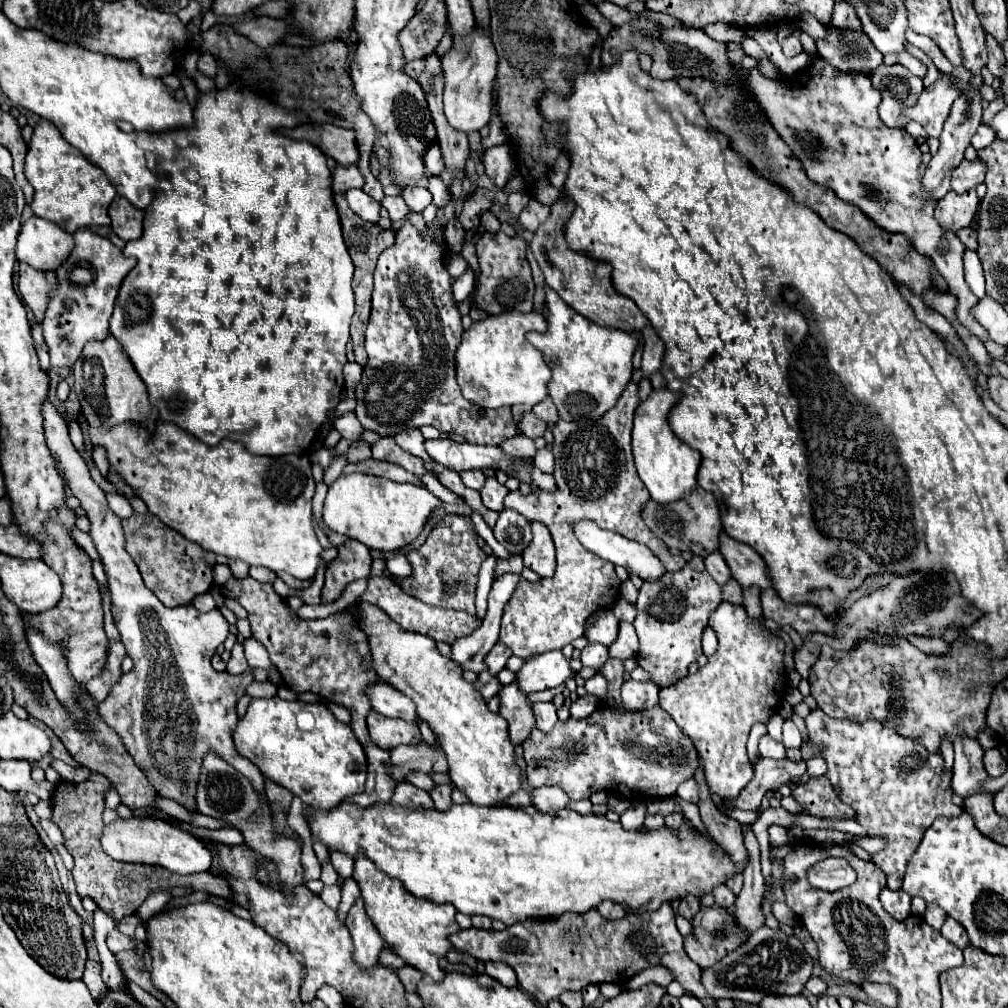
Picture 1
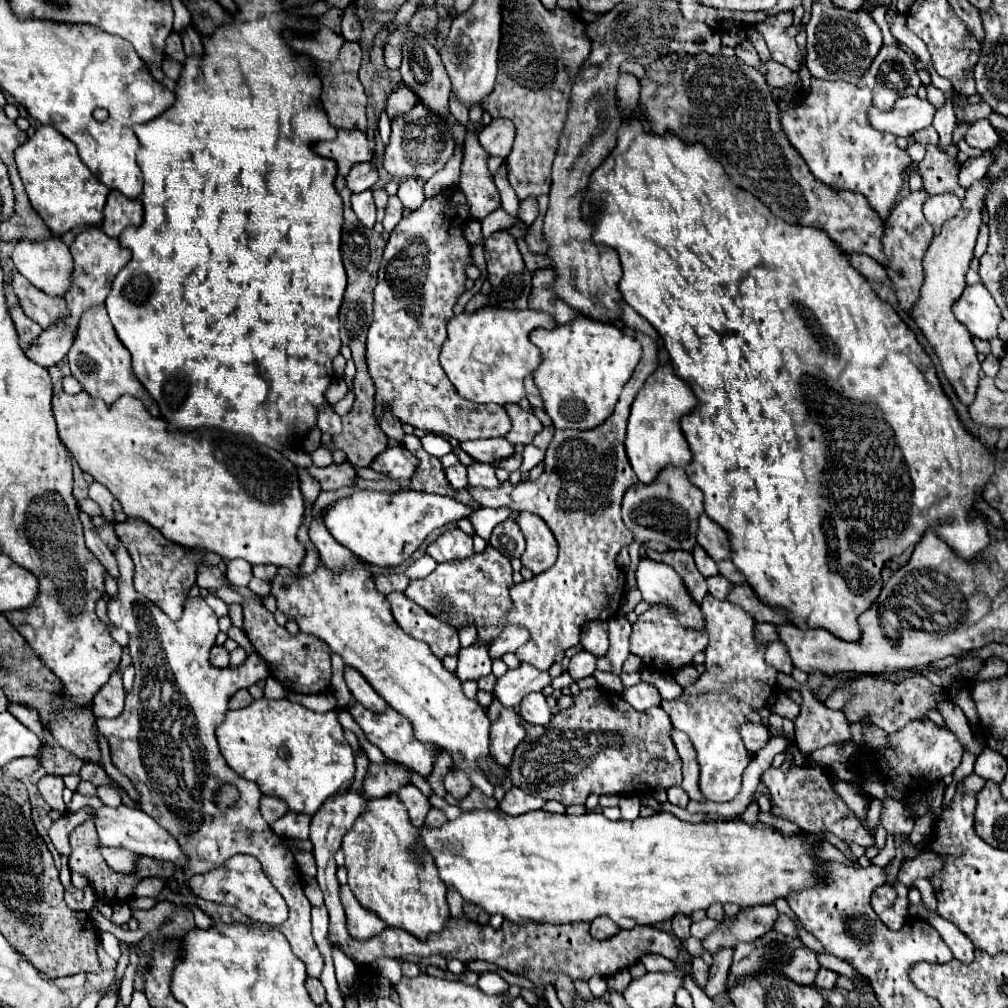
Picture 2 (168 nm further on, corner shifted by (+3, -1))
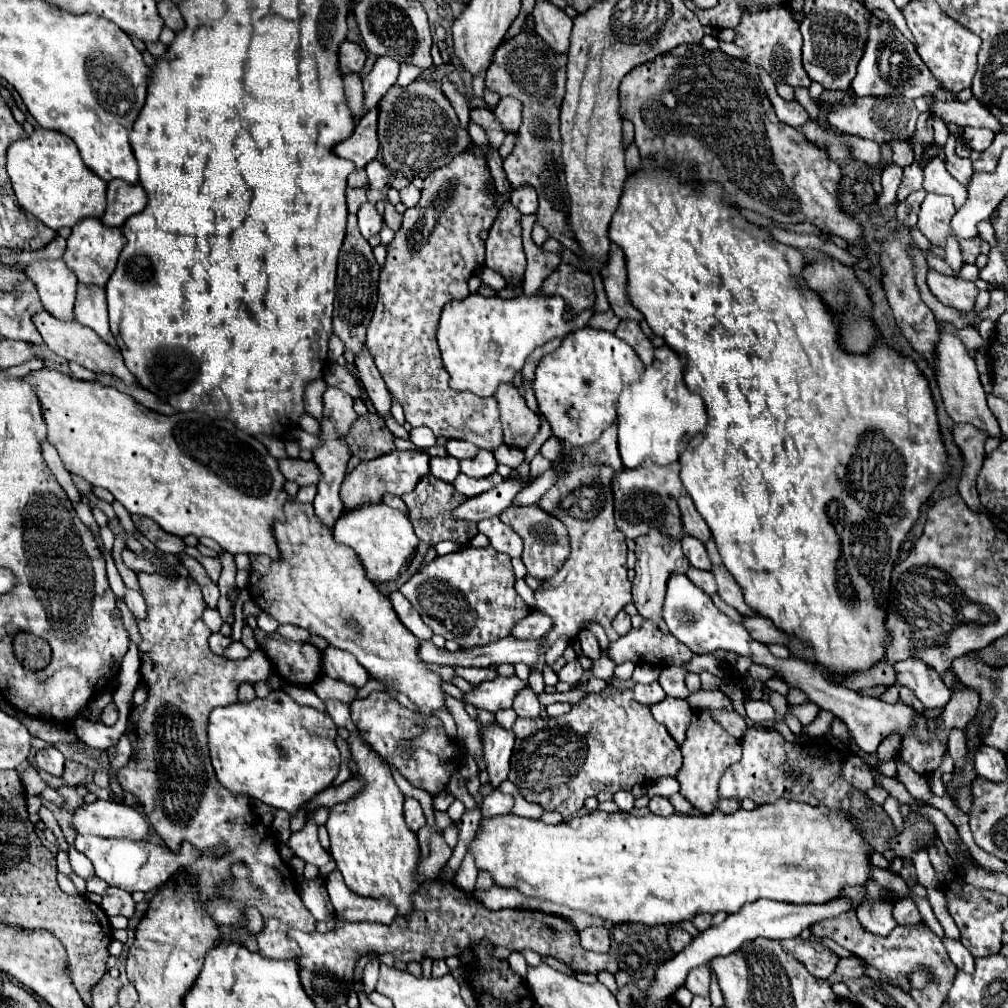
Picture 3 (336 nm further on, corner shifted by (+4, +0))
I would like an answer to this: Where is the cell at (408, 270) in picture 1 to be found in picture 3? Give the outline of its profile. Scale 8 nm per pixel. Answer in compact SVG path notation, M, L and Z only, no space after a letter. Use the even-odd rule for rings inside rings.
M473 152L459 154L425 178L419 204L405 210L403 224L387 248L375 314L367 326L367 348L391 394L401 402L405 420L413 428L427 426L435 436L467 440L483 450L503 444L497 402L449 388L435 330L443 306L467 298L467 280L483 266L485 244L479 232L489 230L499 216L495 196L489 166ZM489 182L491 192L485 192Z

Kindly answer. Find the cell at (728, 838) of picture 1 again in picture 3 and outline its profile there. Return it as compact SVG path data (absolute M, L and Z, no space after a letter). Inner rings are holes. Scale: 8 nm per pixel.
M665 698L659 704L651 706L651 714L659 724L669 730L677 744L685 740L685 730L693 718L693 708L687 704L687 700Z

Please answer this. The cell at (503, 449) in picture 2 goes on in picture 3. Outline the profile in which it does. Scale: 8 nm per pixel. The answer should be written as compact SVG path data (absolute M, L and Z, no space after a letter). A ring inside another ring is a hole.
M447 440L445 450L447 450L449 456L453 456L453 458L457 458L457 460L473 458L473 456L479 452L477 446L469 444L469 442L461 442L461 440Z

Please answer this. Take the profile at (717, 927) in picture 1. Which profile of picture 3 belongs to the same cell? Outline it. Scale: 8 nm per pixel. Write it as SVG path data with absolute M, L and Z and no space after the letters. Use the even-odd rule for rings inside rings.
M707 964L693 968L685 980L685 988L691 990L695 996L709 996L709 984L711 984L711 972Z

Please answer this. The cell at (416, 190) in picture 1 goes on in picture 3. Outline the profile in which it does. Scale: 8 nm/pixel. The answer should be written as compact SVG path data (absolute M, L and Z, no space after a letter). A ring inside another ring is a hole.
M409 184L407 188L401 190L401 202L403 202L407 208L417 206L417 202L419 202L419 190L417 190L413 184Z

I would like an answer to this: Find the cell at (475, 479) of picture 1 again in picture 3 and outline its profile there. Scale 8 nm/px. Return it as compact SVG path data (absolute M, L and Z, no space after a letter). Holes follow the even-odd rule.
M445 456L445 458L431 458L429 460L429 468L431 468L431 474L439 480L445 480L445 482L453 482L459 474L459 460L457 458L451 458L451 456Z

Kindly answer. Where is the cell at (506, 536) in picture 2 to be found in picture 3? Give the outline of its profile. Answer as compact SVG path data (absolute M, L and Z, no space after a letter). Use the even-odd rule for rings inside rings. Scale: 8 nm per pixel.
M487 518L487 520L481 520L477 524L479 532L485 534L491 542L491 546L497 550L497 552L505 552L509 554L511 558L519 558L521 552L523 552L523 540L519 538L519 534L509 528L507 524L503 524L499 518Z

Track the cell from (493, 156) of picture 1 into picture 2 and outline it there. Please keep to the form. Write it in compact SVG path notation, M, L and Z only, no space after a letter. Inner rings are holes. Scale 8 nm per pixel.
M494 119L480 131L478 139L490 155L500 155L506 159L514 143L514 125L508 119Z

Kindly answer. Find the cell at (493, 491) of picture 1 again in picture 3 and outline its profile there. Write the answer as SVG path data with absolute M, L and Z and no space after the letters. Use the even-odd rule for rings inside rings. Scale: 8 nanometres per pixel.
M489 450L477 452L475 458L461 460L459 466L461 466L461 472L467 474L467 476L471 476L471 478L485 478L485 476L493 474L495 468L497 468L493 452L489 452Z

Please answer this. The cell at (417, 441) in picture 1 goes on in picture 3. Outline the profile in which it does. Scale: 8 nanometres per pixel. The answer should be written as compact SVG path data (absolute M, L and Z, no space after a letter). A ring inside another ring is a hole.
M363 346L361 354L355 356L355 364L357 364L357 370L359 370L359 378L361 378L363 386L365 386L367 394L369 394L369 400L375 406L377 414L379 416L389 414L391 396L389 396L389 390L387 390L387 386L385 386L385 382L383 382L383 378L379 374L379 370L377 370L377 366L373 362L373 356L369 354L367 346Z

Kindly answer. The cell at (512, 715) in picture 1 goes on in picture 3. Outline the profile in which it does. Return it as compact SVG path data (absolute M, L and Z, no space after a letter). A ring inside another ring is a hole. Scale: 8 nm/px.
M483 726L483 752L493 788L507 780L515 734L501 726Z

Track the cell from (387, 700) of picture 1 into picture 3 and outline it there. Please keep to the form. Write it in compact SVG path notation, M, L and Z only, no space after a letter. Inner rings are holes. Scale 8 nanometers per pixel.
M329 646L321 652L321 664L323 664L325 674L329 674L331 678L337 678L337 680L343 680L351 686L363 688L365 682L369 680L367 670L357 662L357 658L353 658L349 652L337 650L333 646Z

